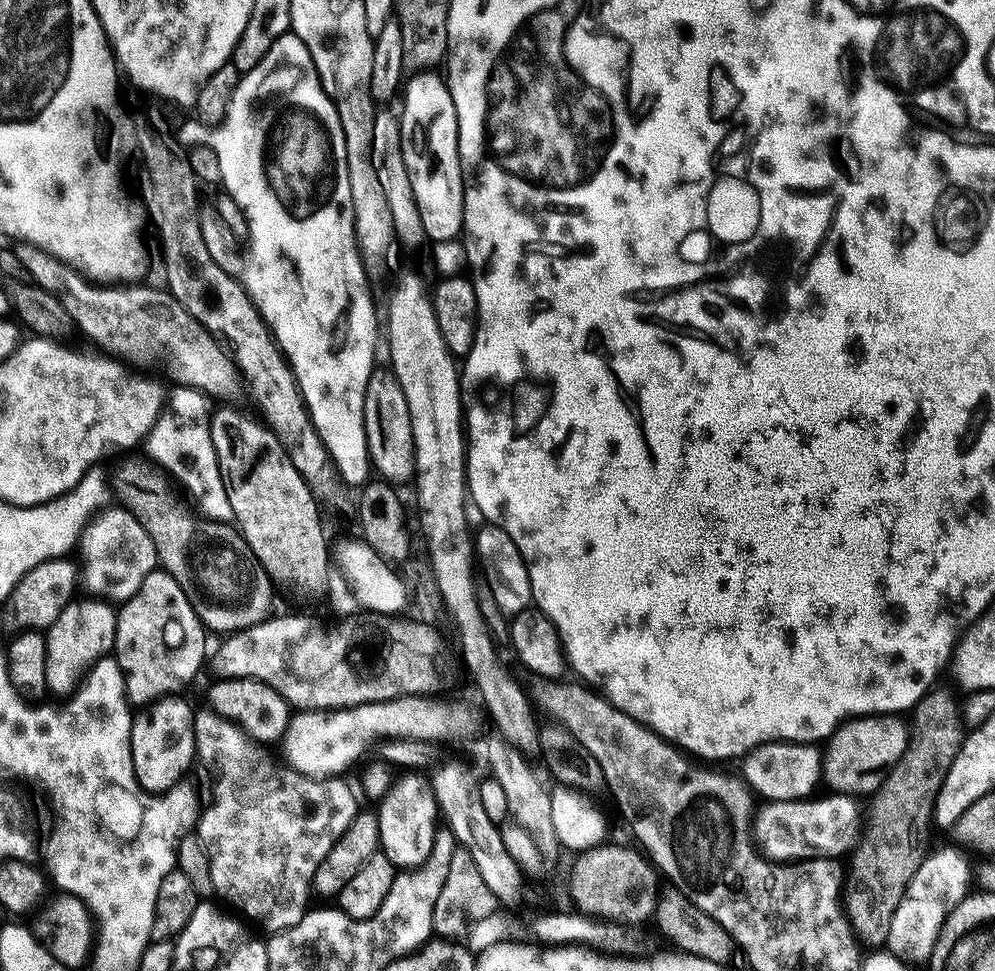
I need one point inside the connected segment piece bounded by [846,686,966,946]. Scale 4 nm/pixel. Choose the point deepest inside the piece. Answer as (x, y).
(888, 853)

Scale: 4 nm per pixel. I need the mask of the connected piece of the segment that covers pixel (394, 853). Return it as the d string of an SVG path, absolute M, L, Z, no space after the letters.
M404 774L379 801L376 817L380 831L379 851L390 858L397 869L413 870L424 864L434 846L438 831L438 809L431 779L424 774Z

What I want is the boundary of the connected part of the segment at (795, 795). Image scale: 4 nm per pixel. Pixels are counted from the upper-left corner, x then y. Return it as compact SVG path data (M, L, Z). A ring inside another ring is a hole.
M773 742L770 744L759 744L752 749L747 756L743 757L744 772L742 779L757 797L762 797L765 801L774 800L803 800L811 797L816 791L816 787L821 787L822 773L824 770L824 757L821 749L815 743L794 744L791 742Z

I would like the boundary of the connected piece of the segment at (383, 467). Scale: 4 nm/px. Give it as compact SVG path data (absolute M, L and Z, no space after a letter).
M373 367L370 382L366 382L364 395L364 425L366 426L366 446L368 459L373 469L385 481L397 482L403 476L411 477L416 467L416 451L410 426L410 406L406 406L406 394L402 394L402 386L398 386L398 378L391 367Z

